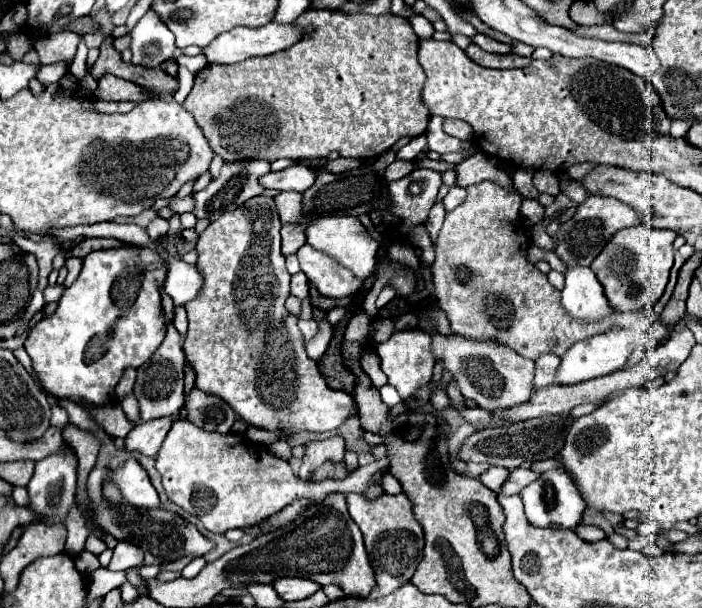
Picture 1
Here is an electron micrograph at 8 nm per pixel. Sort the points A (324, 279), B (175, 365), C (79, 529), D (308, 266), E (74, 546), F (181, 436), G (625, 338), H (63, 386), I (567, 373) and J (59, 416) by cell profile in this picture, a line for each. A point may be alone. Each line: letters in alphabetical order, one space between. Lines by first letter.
A D
B
C E
F
G I
H
J

